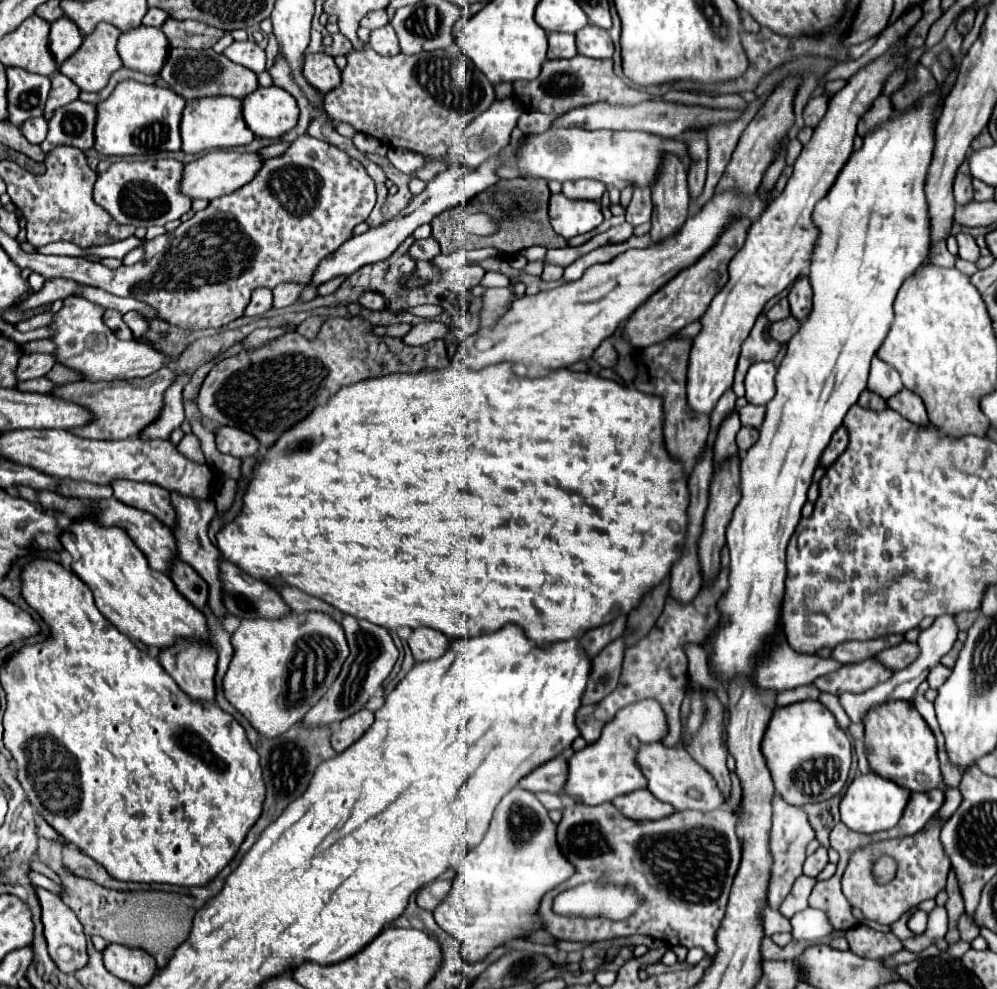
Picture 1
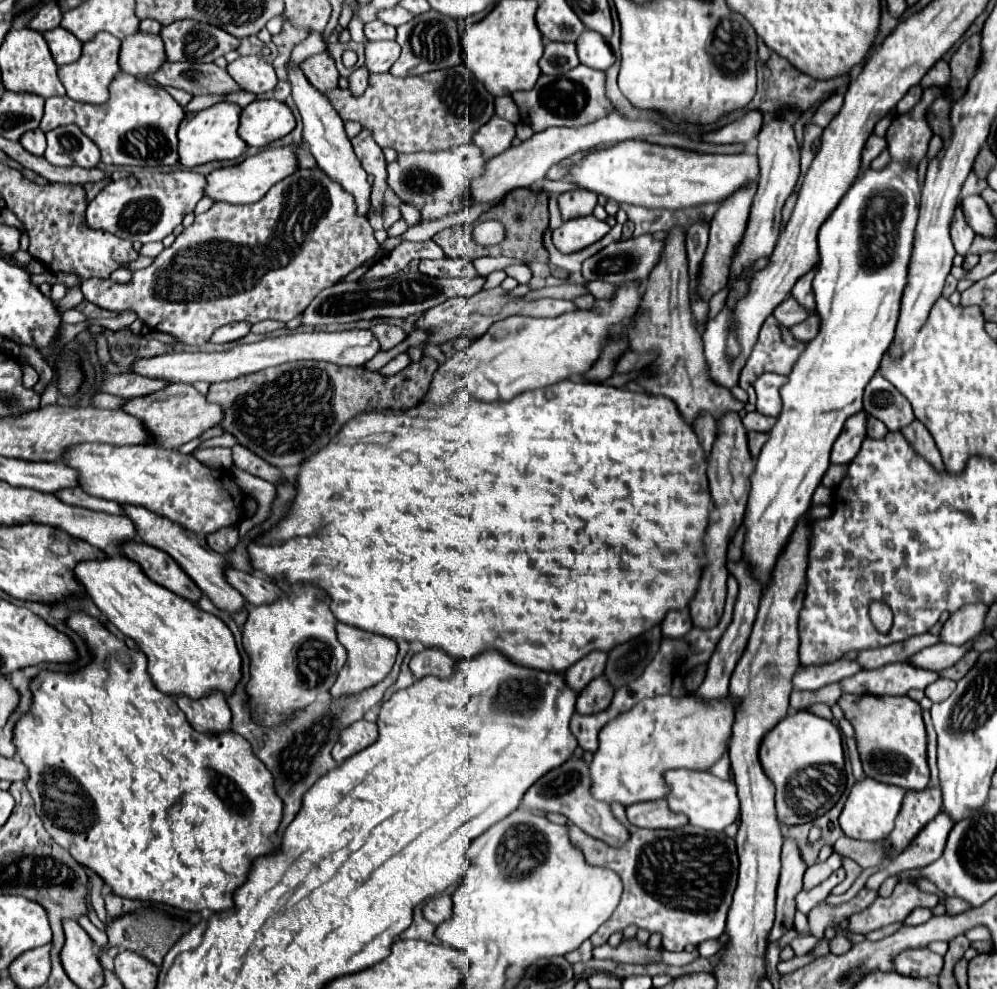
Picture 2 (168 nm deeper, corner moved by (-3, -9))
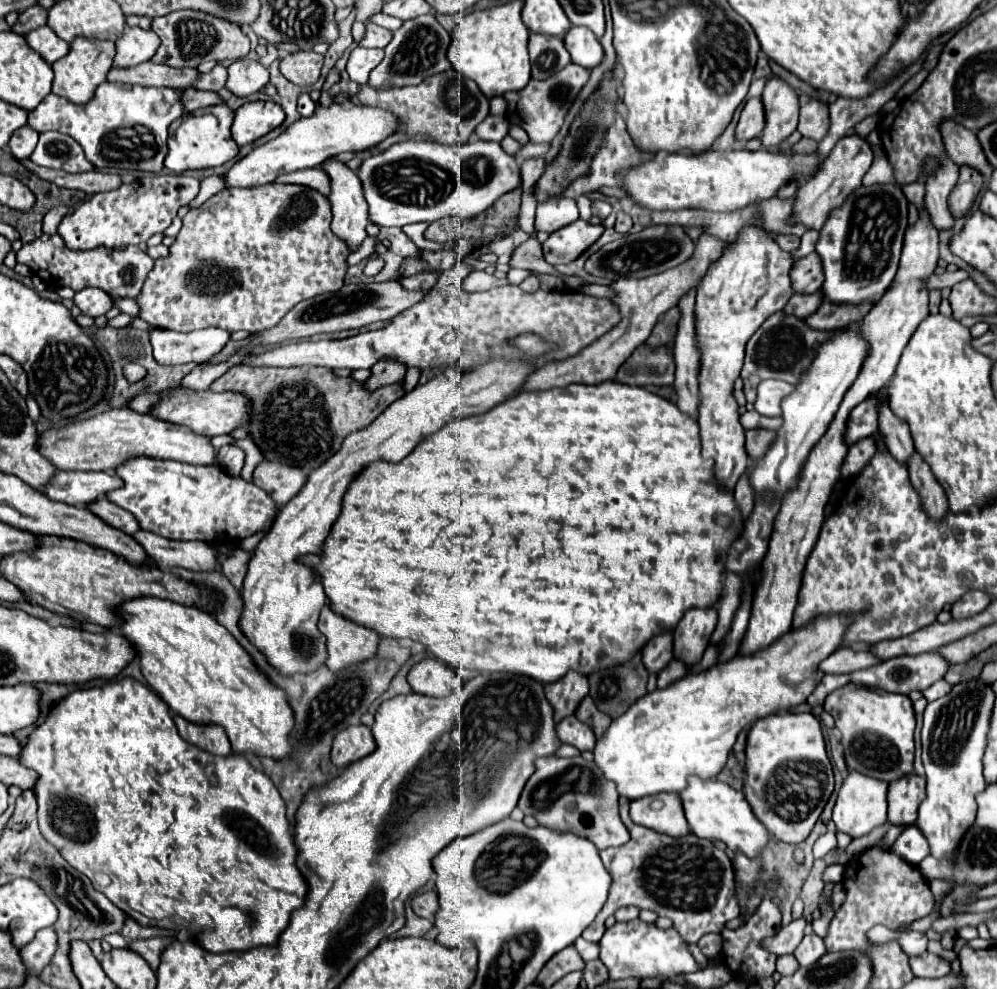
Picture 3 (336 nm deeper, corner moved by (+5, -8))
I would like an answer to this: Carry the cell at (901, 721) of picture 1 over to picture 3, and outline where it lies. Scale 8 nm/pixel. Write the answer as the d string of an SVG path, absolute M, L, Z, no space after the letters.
M847 684L827 696L825 710L835 718L835 728L841 732L843 754L851 770L885 782L913 774L915 712L909 696Z

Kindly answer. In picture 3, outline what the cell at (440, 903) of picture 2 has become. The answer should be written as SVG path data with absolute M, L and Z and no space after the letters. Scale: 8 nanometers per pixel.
M427 890L427 892L421 892L417 896L413 896L411 900L411 906L413 906L413 912L421 918L427 918L427 920L433 920L437 908L439 908L439 902L437 902L437 892L435 890Z

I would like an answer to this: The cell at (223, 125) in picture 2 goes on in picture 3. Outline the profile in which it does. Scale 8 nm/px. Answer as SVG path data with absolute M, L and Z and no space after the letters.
M213 104L211 108L199 108L199 112L185 112L169 128L169 154L165 166L181 174L185 170L213 168L239 154L239 146L231 138L233 110L227 104Z

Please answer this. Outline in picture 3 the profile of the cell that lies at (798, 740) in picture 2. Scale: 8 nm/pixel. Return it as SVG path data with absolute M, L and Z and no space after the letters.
M771 714L767 718L761 718L753 724L747 736L747 762L745 762L745 784L743 792L745 798L749 800L753 814L765 824L765 828L779 840L789 842L789 844L799 844L803 842L811 828L815 826L819 814L823 812L831 792L833 792L833 768L831 760L825 750L825 740L823 740L823 730L819 718L813 714Z

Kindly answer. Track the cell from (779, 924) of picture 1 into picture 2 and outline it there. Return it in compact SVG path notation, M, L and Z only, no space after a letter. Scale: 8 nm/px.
M805 935L805 937L797 937L793 943L791 943L791 947L793 947L793 951L795 951L795 955L807 955L807 953L811 953L817 945L819 945L819 937L813 937L813 935Z

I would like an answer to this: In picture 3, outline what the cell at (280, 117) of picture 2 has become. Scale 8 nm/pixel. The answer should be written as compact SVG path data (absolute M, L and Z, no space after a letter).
M247 102L235 112L233 120L233 140L239 146L251 144L257 138L265 136L273 128L281 126L285 112L275 102Z

